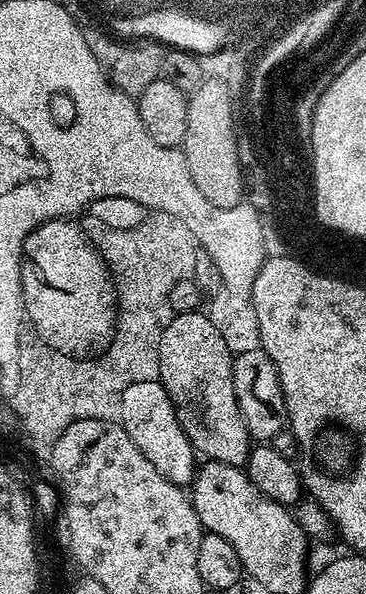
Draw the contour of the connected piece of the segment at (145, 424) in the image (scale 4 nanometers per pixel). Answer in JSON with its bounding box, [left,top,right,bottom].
[118,378,196,486]

